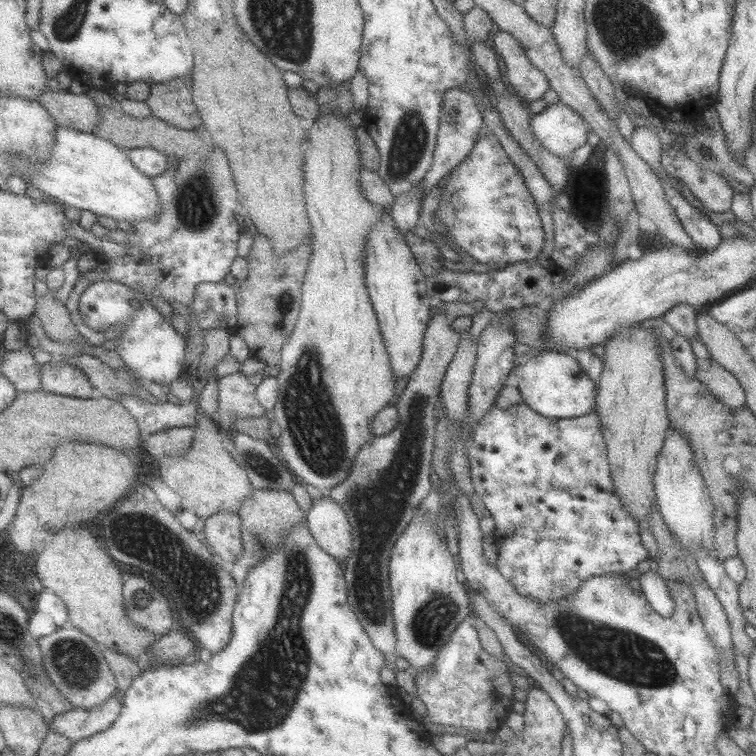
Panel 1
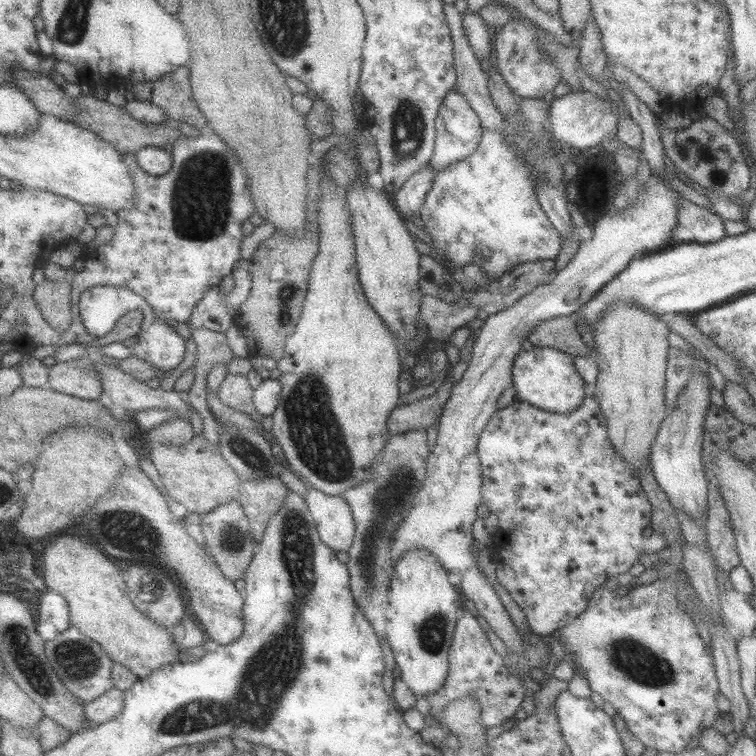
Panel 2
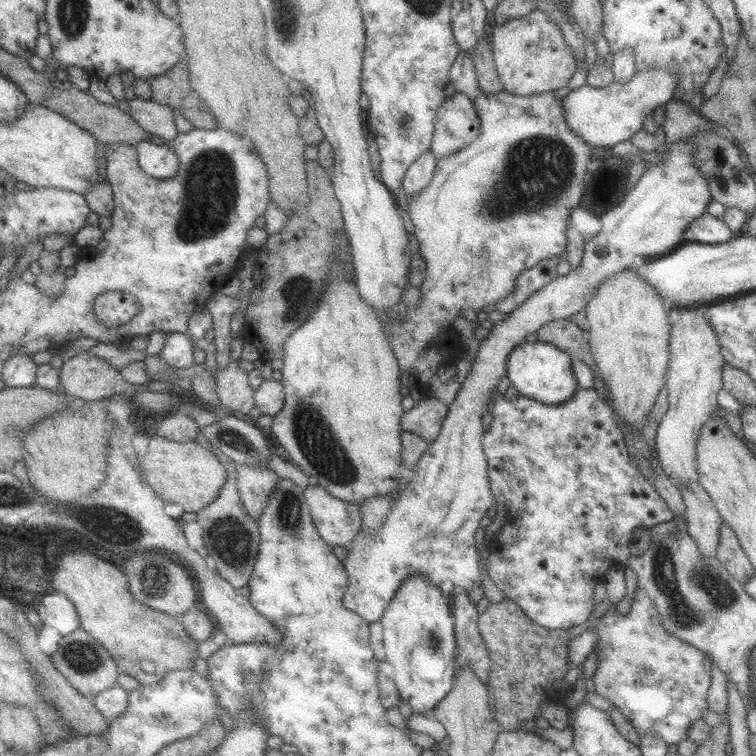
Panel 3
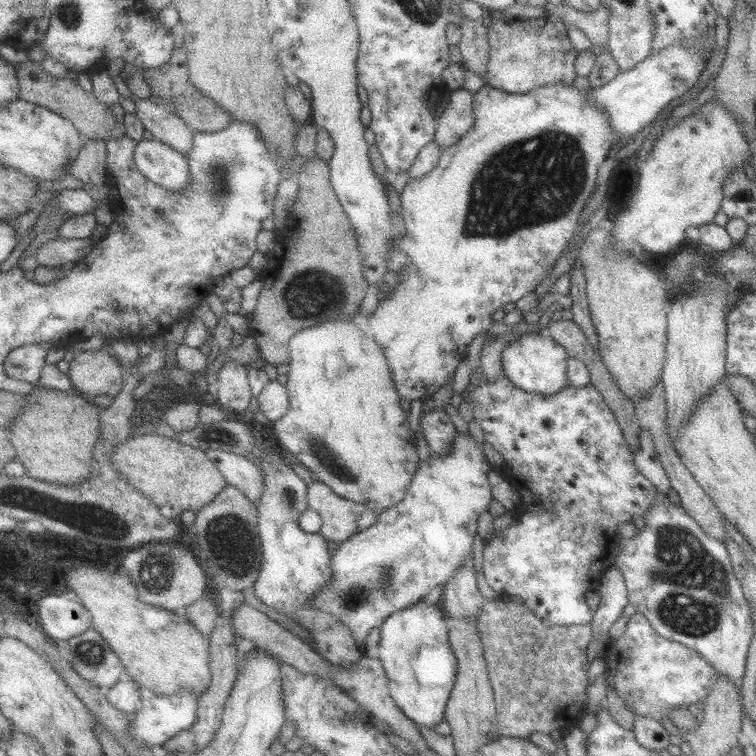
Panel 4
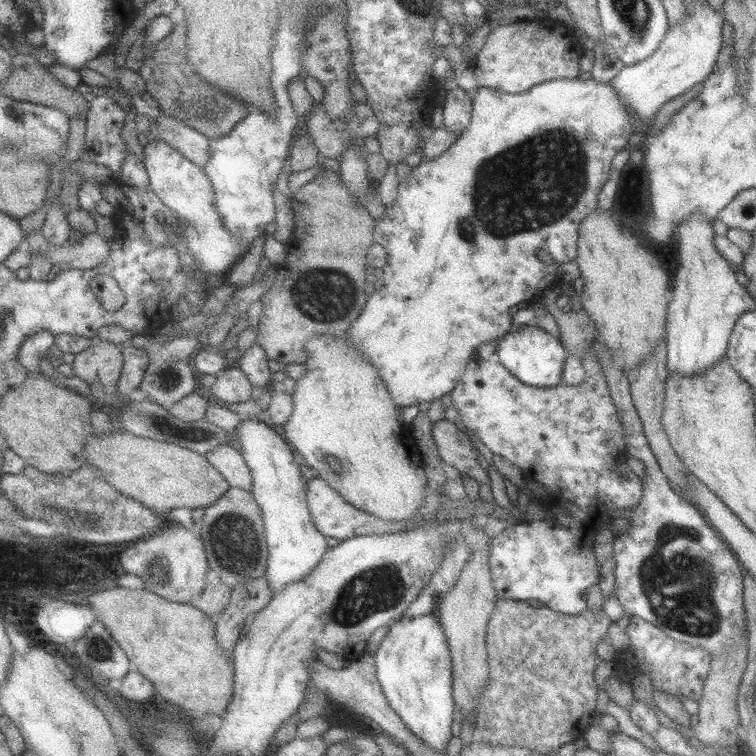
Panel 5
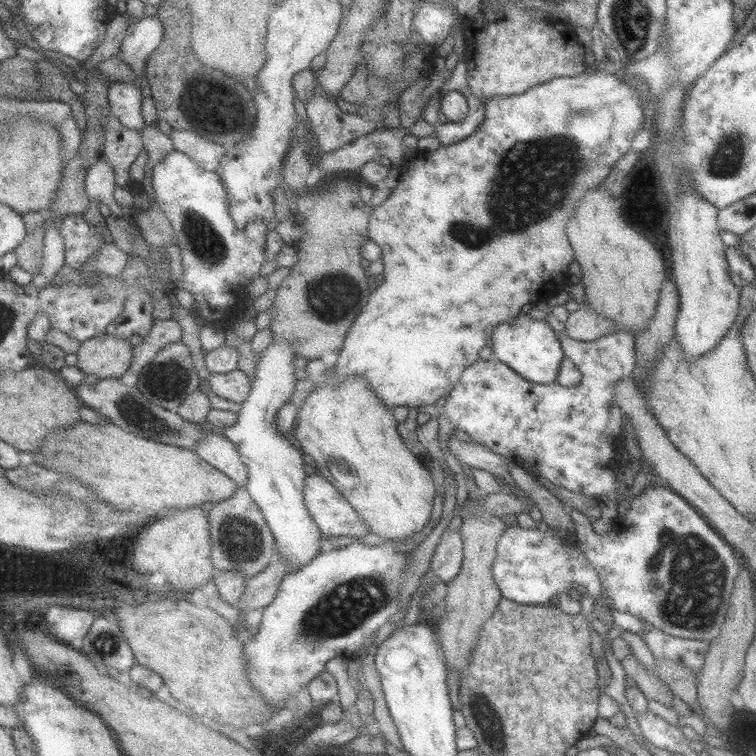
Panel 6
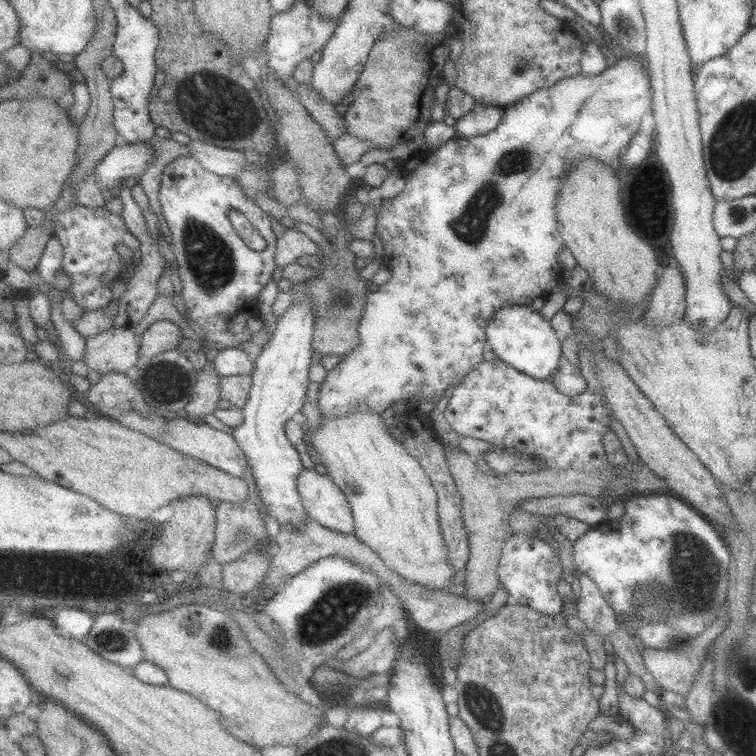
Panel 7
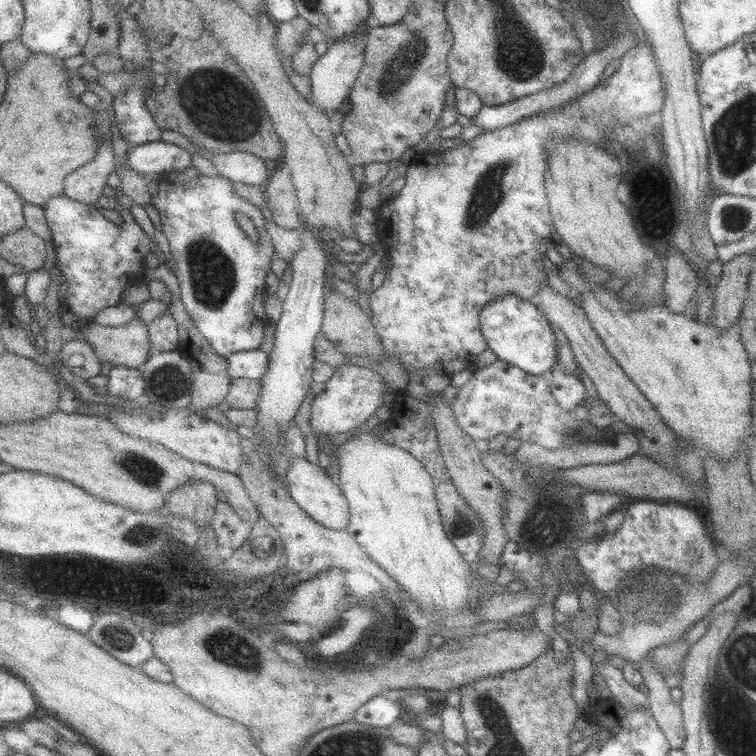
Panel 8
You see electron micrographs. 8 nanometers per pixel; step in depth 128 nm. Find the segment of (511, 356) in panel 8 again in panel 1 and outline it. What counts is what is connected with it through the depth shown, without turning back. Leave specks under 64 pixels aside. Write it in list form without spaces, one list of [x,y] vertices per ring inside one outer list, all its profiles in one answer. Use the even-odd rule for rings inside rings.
[[[543,350],[519,364],[516,378],[522,402],[545,418],[576,418],[595,411],[596,383],[583,372],[573,353]]]

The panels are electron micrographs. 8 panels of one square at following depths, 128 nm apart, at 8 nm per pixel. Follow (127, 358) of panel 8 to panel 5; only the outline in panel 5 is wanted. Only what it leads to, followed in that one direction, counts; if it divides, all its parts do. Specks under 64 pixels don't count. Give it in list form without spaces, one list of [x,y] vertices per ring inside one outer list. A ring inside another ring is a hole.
[[[96,337],[84,351],[75,354],[71,364],[74,374],[87,383],[98,382],[106,390],[115,390],[125,365],[123,344]]]

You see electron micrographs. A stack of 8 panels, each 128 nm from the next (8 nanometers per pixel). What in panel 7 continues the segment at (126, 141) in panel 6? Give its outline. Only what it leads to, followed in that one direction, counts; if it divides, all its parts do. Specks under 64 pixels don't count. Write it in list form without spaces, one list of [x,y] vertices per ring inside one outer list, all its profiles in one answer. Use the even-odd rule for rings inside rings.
[[[120,186],[121,200],[124,205],[123,215],[127,223],[127,227],[131,232],[135,233],[135,236],[141,241],[142,258],[139,263],[131,266],[131,278],[126,282],[127,290],[123,292],[123,295],[119,299],[118,313],[114,319],[114,326],[119,328],[135,328],[139,325],[147,311],[151,308],[151,305],[157,300],[159,292],[157,292],[157,282],[161,278],[161,274],[165,272],[165,268],[168,268],[169,264],[165,260],[165,256],[161,254],[159,250],[159,244],[155,241],[155,237],[151,235],[149,227],[147,227],[147,219],[145,219],[144,209],[135,201],[132,196],[131,190],[127,186]]]

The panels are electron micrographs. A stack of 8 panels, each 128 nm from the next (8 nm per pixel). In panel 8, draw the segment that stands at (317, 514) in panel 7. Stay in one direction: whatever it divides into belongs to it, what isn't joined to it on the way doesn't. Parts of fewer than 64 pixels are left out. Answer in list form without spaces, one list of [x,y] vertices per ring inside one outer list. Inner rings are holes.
[[[295,456],[293,465],[287,475],[287,484],[291,496],[317,522],[333,530],[343,530],[349,527],[350,503],[340,485],[335,484],[321,466],[307,459]]]

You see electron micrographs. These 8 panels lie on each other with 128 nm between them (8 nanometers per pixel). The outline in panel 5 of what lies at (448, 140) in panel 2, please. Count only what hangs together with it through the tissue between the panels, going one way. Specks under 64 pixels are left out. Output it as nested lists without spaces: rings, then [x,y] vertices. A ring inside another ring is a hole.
[[[459,86],[448,91],[443,109],[444,125],[452,132],[462,134],[469,128],[474,113],[472,93]]]

